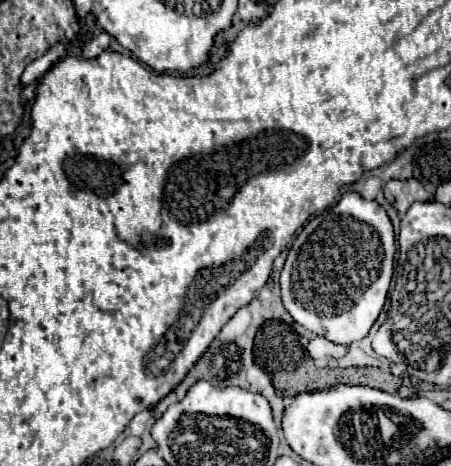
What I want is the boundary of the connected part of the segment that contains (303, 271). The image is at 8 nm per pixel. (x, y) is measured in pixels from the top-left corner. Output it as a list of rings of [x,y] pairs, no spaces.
[[[358,193],[342,195],[338,205],[308,221],[290,247],[280,273],[284,307],[298,325],[332,343],[360,341],[384,307],[394,273],[392,251],[394,233],[386,211]]]

